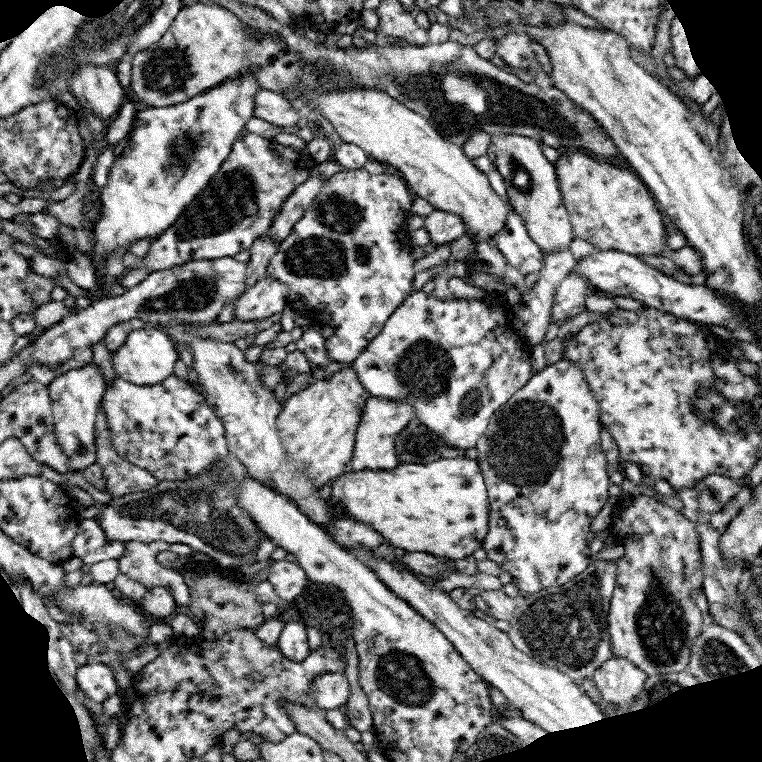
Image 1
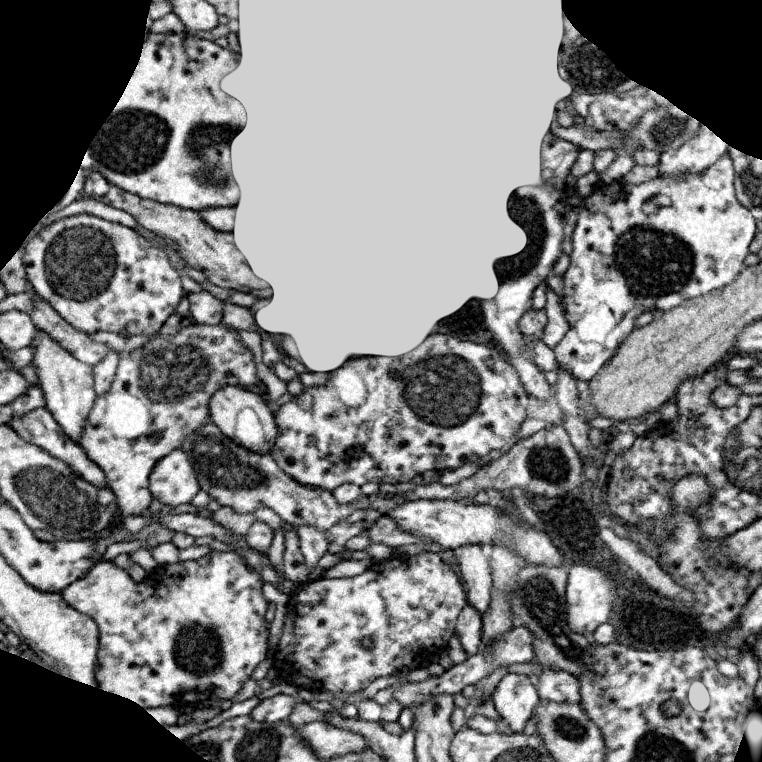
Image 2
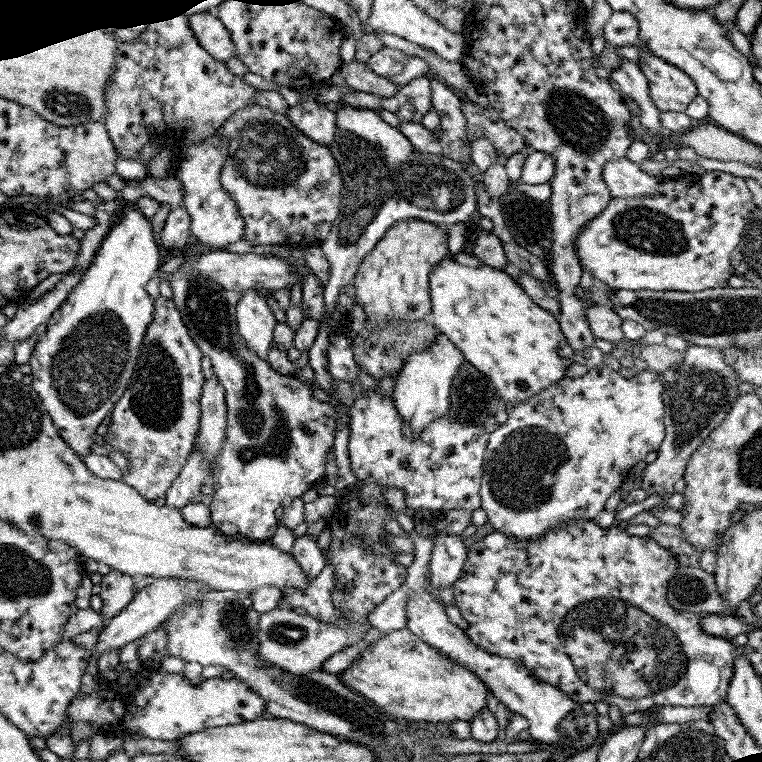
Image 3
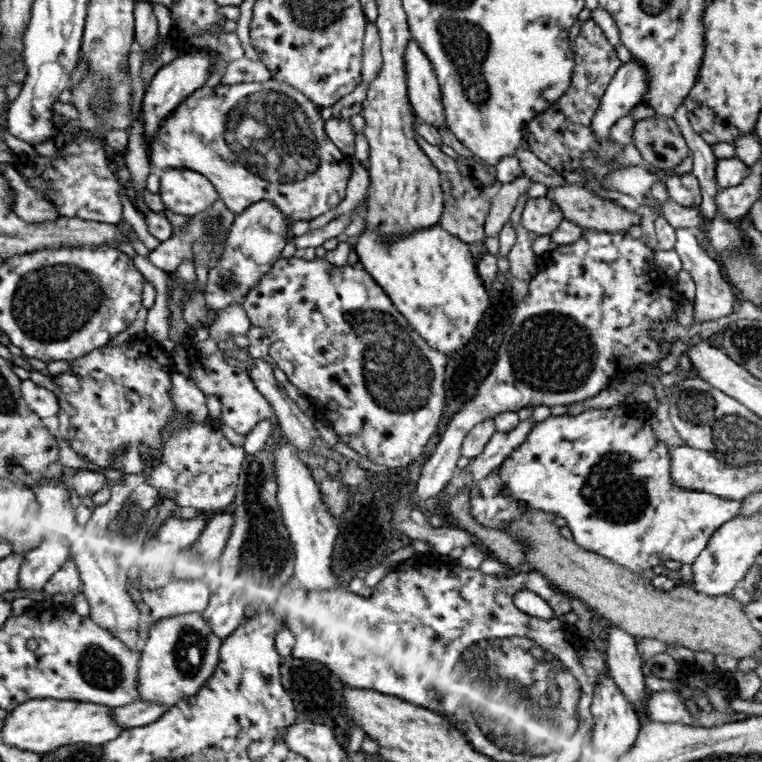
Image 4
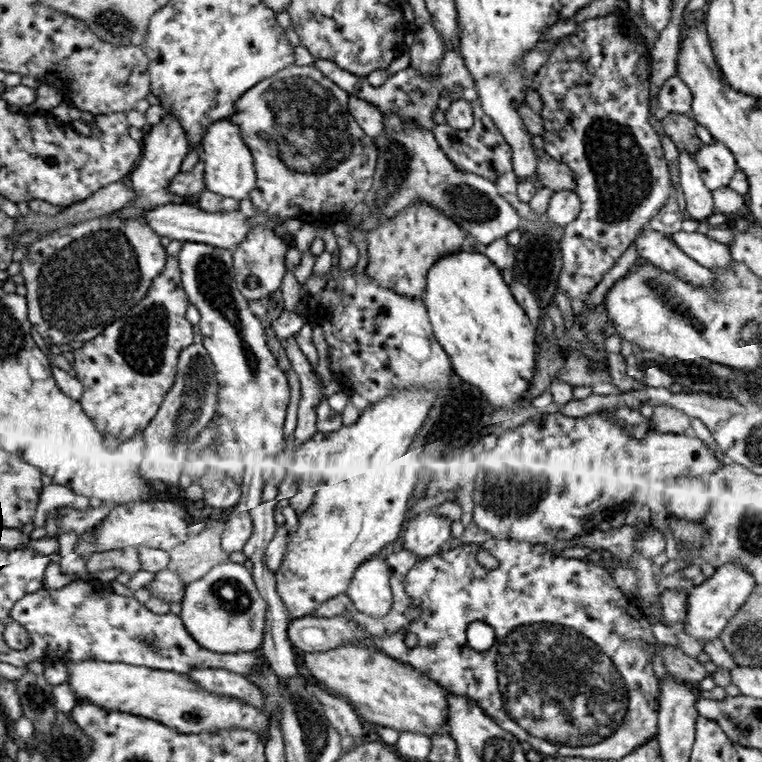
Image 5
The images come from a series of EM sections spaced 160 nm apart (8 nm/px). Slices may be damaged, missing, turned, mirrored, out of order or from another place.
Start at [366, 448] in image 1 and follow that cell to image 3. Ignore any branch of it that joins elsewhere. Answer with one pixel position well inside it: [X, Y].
[421, 391]

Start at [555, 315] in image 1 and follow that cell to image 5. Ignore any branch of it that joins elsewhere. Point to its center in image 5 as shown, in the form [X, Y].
[425, 533]

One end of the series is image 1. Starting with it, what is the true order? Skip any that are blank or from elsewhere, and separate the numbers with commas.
1, 3, 5, 4, 2

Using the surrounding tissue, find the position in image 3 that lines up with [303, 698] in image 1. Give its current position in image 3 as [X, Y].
[592, 135]

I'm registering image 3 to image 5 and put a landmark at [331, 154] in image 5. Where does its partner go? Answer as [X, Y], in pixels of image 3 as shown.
[299, 176]

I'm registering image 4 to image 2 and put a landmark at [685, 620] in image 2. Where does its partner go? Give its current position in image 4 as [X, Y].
[332, 710]

